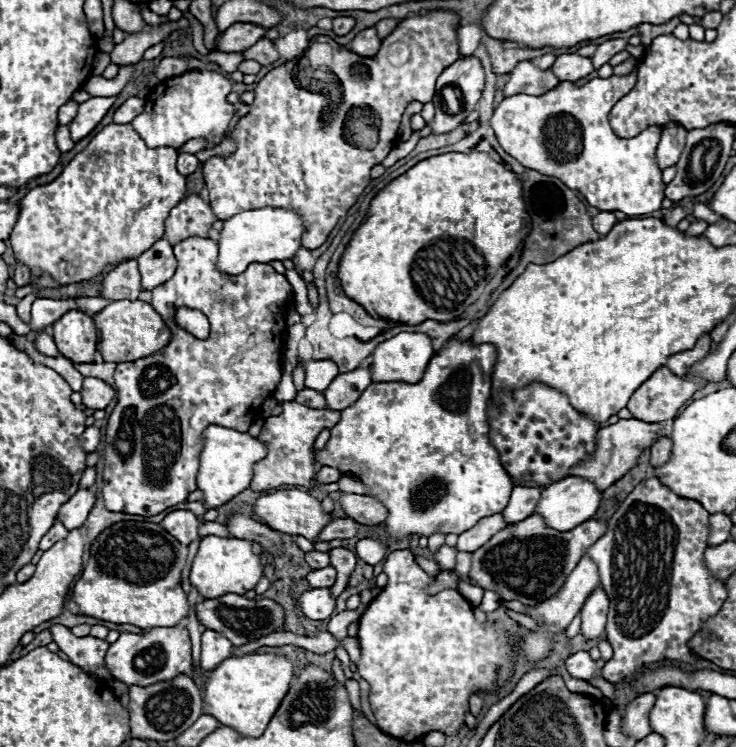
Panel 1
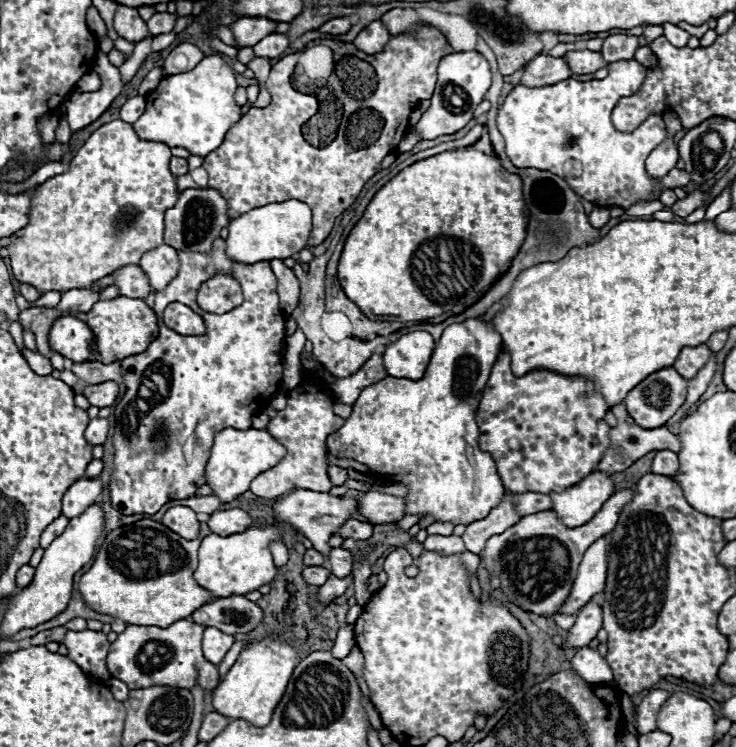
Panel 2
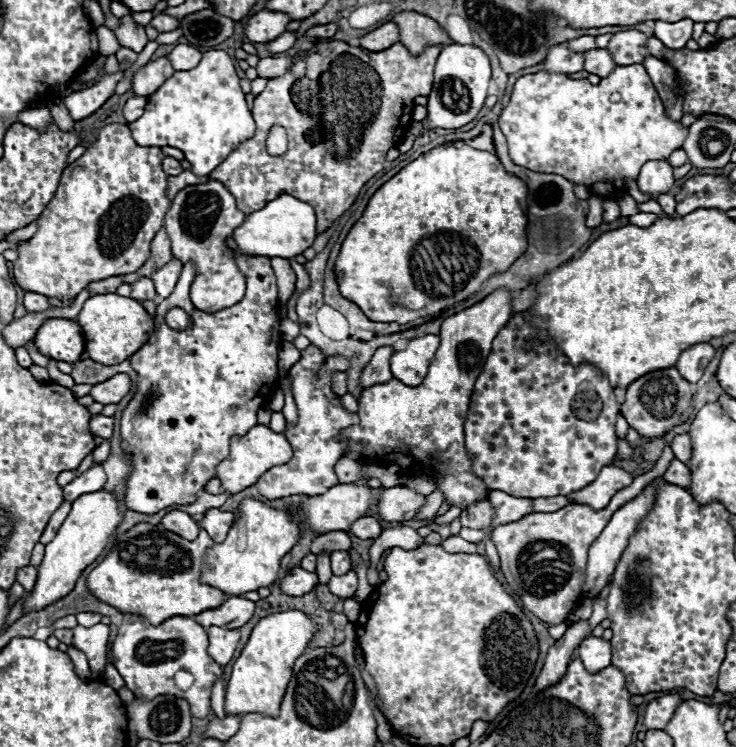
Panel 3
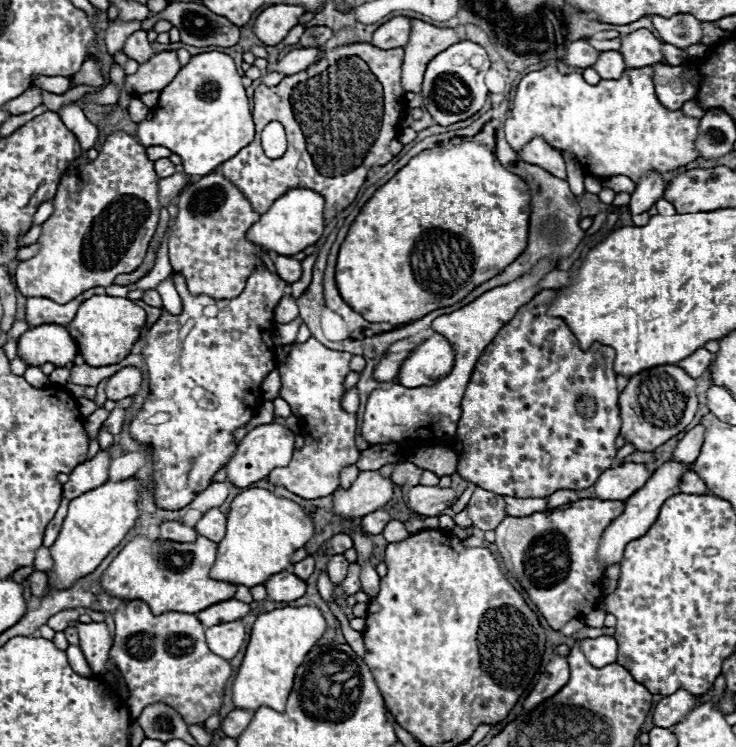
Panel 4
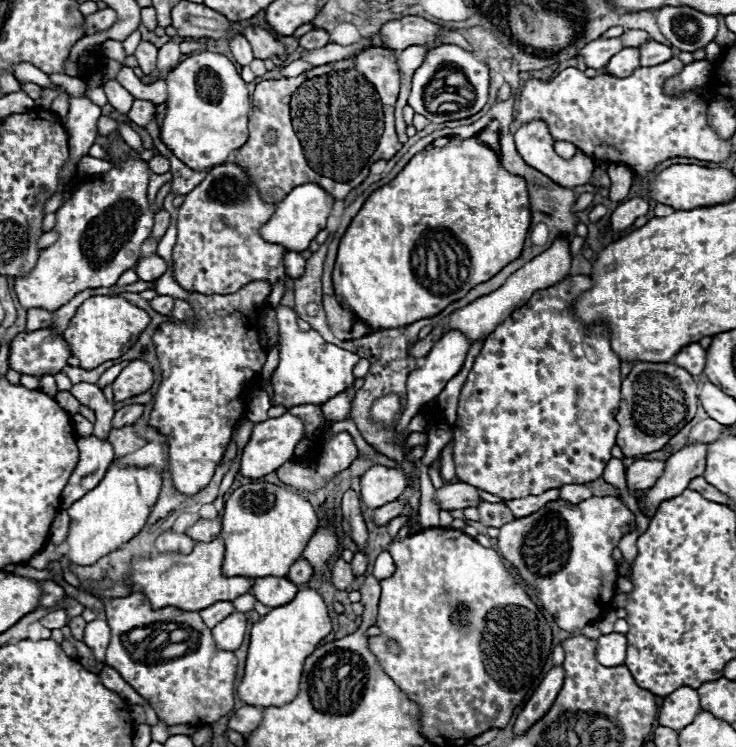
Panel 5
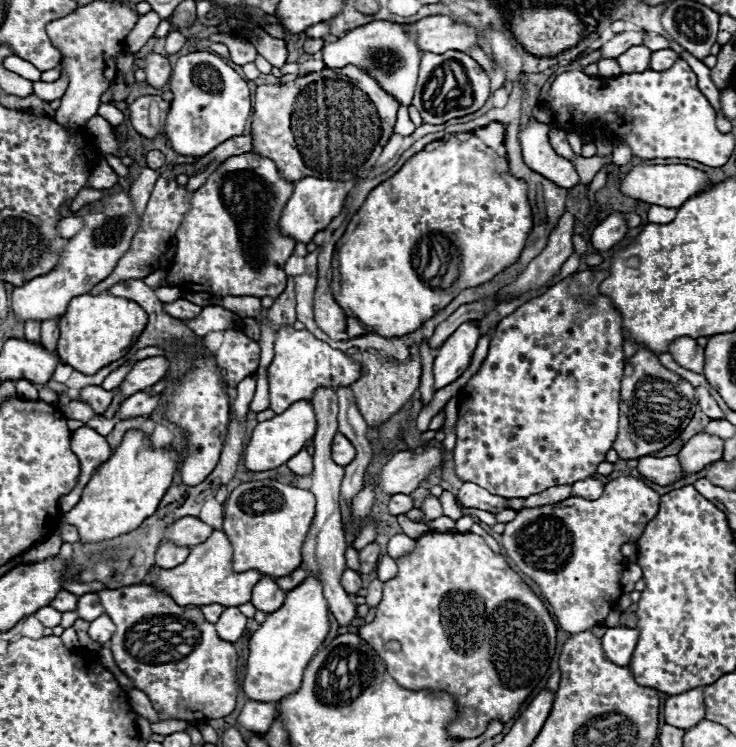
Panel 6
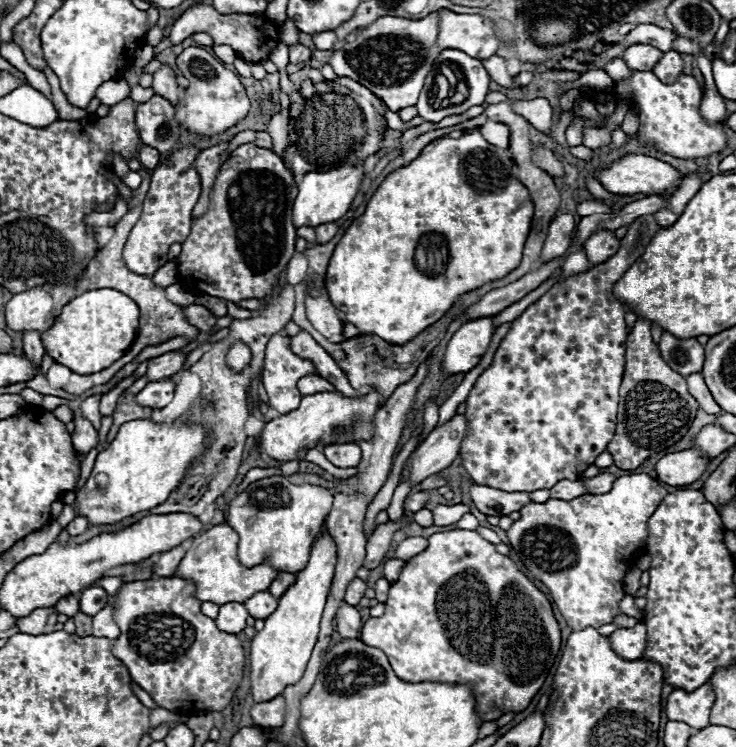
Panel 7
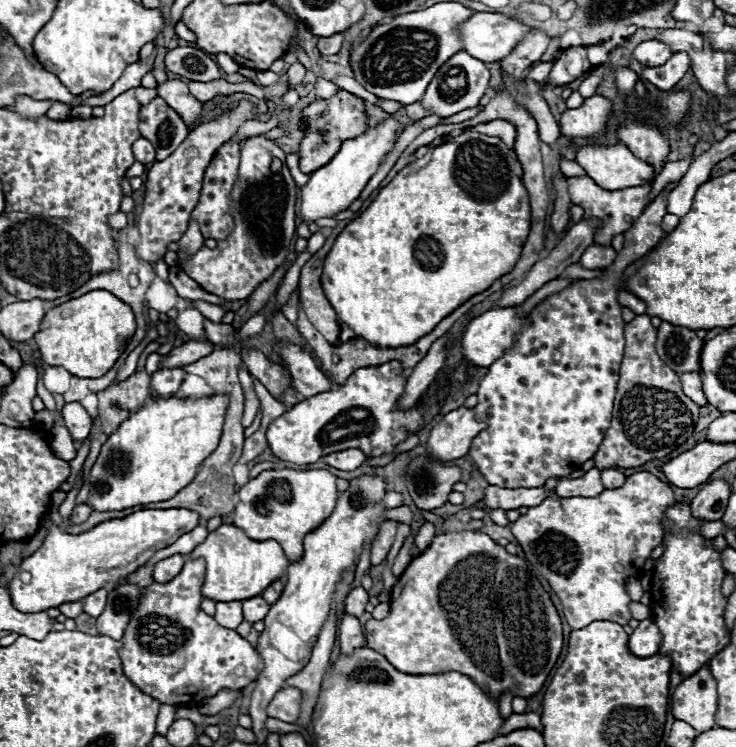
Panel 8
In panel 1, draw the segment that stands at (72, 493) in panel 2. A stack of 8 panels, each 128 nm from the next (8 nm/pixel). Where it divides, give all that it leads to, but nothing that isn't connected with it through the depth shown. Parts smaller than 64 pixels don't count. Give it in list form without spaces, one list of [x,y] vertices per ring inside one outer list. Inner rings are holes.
[[[78,488],[78,492],[66,502],[62,504],[60,512],[58,512],[58,520],[68,528],[78,528],[80,524],[86,522],[92,506],[96,502],[96,492],[90,488]]]

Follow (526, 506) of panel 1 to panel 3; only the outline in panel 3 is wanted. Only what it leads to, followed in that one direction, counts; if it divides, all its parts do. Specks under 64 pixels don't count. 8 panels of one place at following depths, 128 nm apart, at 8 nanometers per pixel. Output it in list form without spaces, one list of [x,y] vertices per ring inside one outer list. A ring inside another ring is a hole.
[[[552,496],[552,498],[536,498],[534,500],[534,510],[536,512],[556,512],[564,508],[570,500],[566,496]]]

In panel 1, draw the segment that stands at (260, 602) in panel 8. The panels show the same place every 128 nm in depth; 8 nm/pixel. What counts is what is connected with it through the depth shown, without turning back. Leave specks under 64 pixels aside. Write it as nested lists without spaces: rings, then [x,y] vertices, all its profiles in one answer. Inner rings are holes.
[[[332,566],[328,568],[318,568],[318,570],[312,570],[306,580],[310,582],[312,588],[330,588],[334,582],[336,582],[336,570]]]

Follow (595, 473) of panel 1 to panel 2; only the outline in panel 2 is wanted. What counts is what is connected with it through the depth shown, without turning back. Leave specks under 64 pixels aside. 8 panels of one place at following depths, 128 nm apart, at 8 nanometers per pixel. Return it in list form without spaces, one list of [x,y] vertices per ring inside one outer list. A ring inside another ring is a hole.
[[[622,402],[610,409],[616,418],[618,426],[610,430],[610,448],[606,450],[604,458],[598,464],[600,472],[622,472],[628,466],[632,466],[636,460],[640,460],[644,454],[652,450],[672,450],[680,452],[680,438],[672,432],[662,428],[640,428],[636,424],[626,424],[628,412],[625,403]]]

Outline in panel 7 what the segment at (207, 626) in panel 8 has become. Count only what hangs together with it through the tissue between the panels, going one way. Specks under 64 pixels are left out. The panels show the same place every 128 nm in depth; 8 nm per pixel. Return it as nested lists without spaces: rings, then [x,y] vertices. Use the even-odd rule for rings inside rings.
[[[158,578],[142,582],[126,582],[116,596],[110,596],[110,604],[116,608],[116,622],[122,630],[112,654],[124,662],[130,670],[132,680],[146,690],[154,702],[166,710],[196,714],[202,710],[224,710],[232,700],[238,684],[242,682],[244,670],[244,648],[236,634],[228,634],[216,628],[214,620],[200,612],[200,600],[194,596],[194,582],[186,578]]]

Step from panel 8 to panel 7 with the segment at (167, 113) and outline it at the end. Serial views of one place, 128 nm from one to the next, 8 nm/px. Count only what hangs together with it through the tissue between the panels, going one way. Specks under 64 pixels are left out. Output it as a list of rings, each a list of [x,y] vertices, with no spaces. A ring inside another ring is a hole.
[[[152,96],[136,108],[136,128],[144,144],[160,152],[160,162],[166,160],[180,140],[182,128],[174,118],[176,110],[162,96]]]

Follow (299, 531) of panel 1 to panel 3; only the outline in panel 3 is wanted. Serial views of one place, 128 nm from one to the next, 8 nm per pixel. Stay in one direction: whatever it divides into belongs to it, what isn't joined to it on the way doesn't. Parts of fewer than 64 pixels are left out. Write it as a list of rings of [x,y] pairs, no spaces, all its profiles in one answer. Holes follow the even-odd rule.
[[[336,484],[332,486],[326,494],[322,496],[308,496],[306,502],[302,502],[306,520],[310,524],[312,530],[316,530],[318,534],[328,534],[328,532],[336,532],[336,530],[350,530],[352,522],[356,522],[360,516],[364,516],[370,506],[374,506],[380,498],[380,490],[378,488],[370,488],[368,484]],[[320,554],[320,556],[318,556],[316,574],[318,574],[318,582],[320,582],[322,586],[330,582],[330,578],[332,578],[332,572],[330,572],[330,556],[328,556],[328,554]]]

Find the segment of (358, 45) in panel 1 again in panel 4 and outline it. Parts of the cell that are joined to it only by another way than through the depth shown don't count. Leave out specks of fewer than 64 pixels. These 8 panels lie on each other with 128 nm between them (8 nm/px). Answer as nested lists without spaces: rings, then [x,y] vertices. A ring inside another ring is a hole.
[[[396,16],[388,22],[384,22],[372,36],[372,44],[378,48],[404,48],[410,40],[412,30],[412,18],[408,16]]]

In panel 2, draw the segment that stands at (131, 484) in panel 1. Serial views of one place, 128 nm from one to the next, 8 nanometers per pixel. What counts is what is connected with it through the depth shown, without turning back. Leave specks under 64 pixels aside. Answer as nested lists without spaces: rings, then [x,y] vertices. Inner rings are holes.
[[[216,240],[210,254],[202,252],[178,252],[180,272],[168,288],[156,292],[154,312],[158,316],[158,338],[142,354],[124,358],[124,386],[126,392],[116,406],[116,434],[114,434],[114,472],[110,482],[112,506],[122,514],[156,514],[170,500],[186,500],[196,494],[200,486],[206,484],[204,468],[214,444],[214,434],[224,428],[252,428],[254,414],[270,402],[272,394],[278,392],[282,380],[282,348],[284,348],[284,322],[286,318],[276,318],[280,314],[278,294],[276,294],[276,276],[270,270],[268,262],[244,264],[234,262],[226,256],[226,242]],[[214,270],[224,270],[242,284],[244,302],[226,314],[210,314],[198,308],[196,288]],[[182,302],[190,306],[196,314],[204,318],[206,334],[204,336],[182,336],[164,326],[162,312],[168,304]]]

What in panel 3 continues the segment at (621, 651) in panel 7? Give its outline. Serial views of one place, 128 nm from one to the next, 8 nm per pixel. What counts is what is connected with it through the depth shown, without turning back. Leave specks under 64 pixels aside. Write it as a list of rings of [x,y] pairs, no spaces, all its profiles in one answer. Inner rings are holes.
[[[588,636],[582,640],[582,644],[578,646],[578,656],[584,662],[584,666],[588,668],[588,672],[600,672],[600,668],[610,666],[610,658],[612,658],[612,646],[608,640],[604,638],[596,638],[596,636]]]

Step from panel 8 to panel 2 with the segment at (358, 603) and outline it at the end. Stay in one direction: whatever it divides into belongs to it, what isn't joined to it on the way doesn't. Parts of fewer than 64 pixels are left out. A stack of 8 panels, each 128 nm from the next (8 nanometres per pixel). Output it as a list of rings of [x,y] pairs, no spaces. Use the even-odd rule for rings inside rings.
[[[332,548],[330,568],[332,568],[332,576],[346,578],[352,572],[352,554],[344,548]]]

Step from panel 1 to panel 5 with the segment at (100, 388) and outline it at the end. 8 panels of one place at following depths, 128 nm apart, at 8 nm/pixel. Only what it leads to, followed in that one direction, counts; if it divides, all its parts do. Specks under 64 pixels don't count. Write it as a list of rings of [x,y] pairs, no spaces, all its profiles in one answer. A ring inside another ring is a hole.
[[[134,360],[130,362],[120,376],[114,380],[114,402],[124,402],[128,398],[134,398],[154,384],[154,372],[148,362],[144,360]]]

